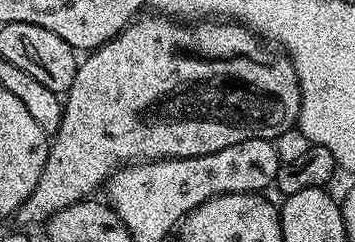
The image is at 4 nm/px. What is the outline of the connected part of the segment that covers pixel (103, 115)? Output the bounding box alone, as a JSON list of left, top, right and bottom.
[16,16,301,226]

